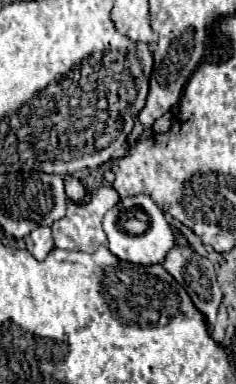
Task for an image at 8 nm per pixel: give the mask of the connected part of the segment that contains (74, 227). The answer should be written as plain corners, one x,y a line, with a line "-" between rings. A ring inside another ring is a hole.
99,186
97,192
85,204
67,204
65,218
57,220
53,230
55,246
61,250
95,252
107,244
107,236
101,228
103,214
119,202
119,194
111,186

